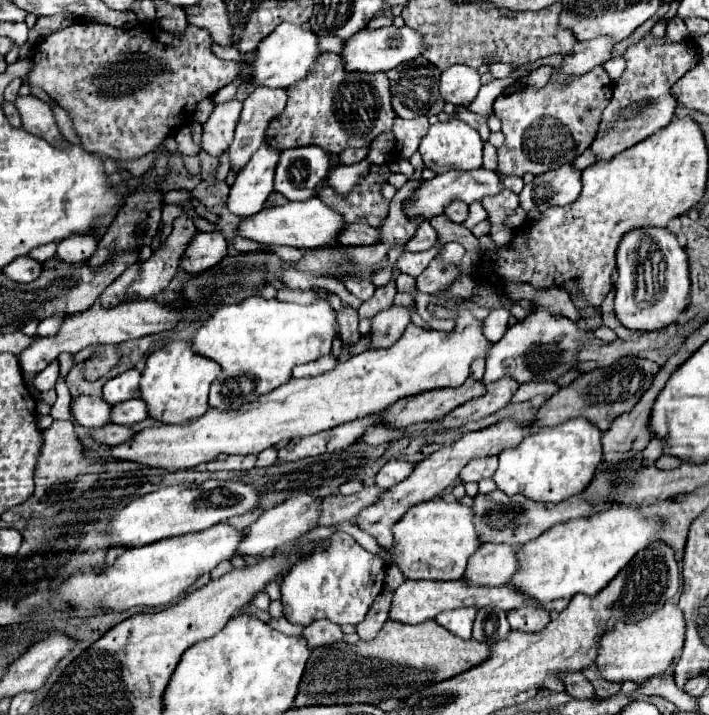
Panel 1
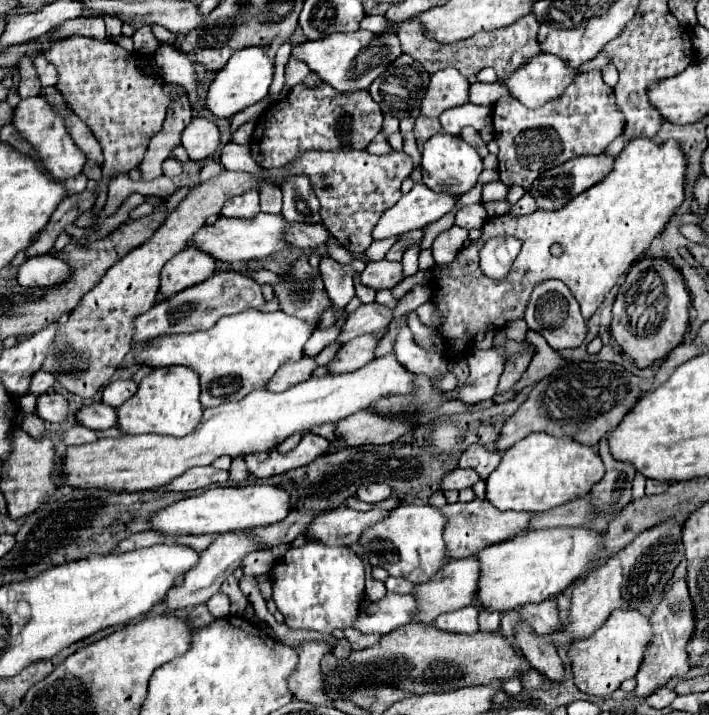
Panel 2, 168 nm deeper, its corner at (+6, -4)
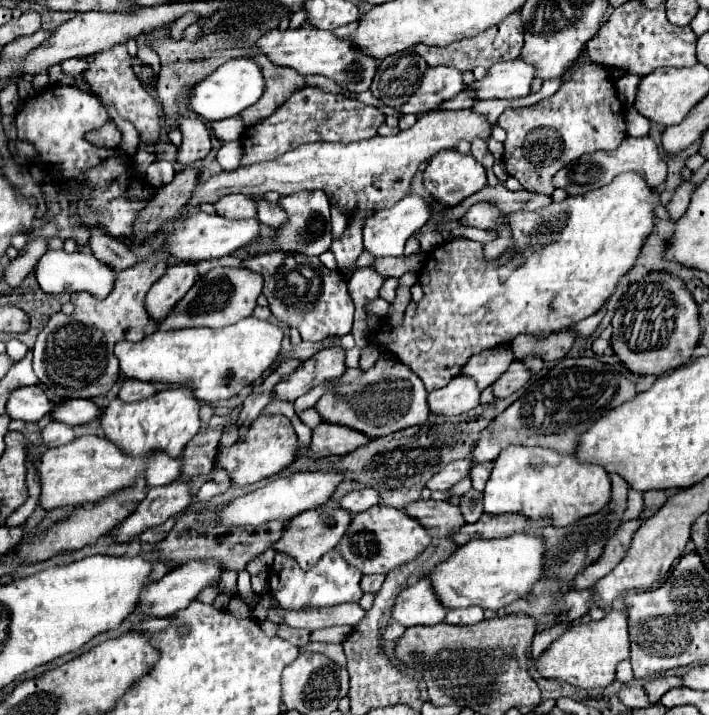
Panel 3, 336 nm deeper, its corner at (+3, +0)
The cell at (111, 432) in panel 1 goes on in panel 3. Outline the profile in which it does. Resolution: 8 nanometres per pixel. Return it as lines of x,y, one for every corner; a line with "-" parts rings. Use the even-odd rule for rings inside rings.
50,422
44,430
42,430
42,438
40,442
48,448
54,448
54,446
62,446
62,444
68,444
74,440
74,430
66,424
60,424
60,422

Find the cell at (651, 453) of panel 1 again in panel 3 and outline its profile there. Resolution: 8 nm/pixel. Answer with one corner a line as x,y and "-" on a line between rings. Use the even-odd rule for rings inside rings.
630,490
630,492
628,492
628,508
626,508
626,514
622,516
622,522
636,518
636,516
642,512
642,508
644,508
642,492
638,492
638,490

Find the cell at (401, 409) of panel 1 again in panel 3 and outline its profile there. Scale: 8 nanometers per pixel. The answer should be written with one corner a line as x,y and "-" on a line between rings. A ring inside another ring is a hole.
318,424
312,430
310,446
302,446
296,458
312,458
320,460
334,454
348,454
356,448
368,444
368,436
354,432
352,428
338,426
338,424

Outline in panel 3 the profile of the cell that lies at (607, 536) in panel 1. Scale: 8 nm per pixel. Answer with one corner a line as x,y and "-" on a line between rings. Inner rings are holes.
524,532
492,540
474,538
456,548
454,556
450,556
444,564
436,564
428,572
428,580
432,582
432,590
444,608
480,606
496,612
526,596
526,592
544,576
542,556
544,540

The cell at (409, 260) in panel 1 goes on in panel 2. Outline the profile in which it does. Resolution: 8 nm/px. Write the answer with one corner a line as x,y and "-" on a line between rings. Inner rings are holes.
369,262
369,266
361,272
361,284
381,290
381,288
395,288
403,280
401,262

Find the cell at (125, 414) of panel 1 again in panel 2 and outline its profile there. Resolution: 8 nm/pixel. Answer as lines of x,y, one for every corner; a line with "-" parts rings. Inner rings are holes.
103,402
89,404
89,406
83,406
79,410
77,420
79,420
79,424
99,432
99,430
107,430
107,428
117,426
117,410
103,404

